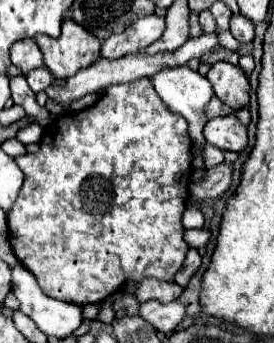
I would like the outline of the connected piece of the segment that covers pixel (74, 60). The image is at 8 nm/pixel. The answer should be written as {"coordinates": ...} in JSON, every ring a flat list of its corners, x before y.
{"coordinates":[[73,19,63,21,61,35,57,39,49,35,37,35,35,41,43,53,45,67,57,79,73,77,79,69,85,69,99,59,101,41,87,33]]}

